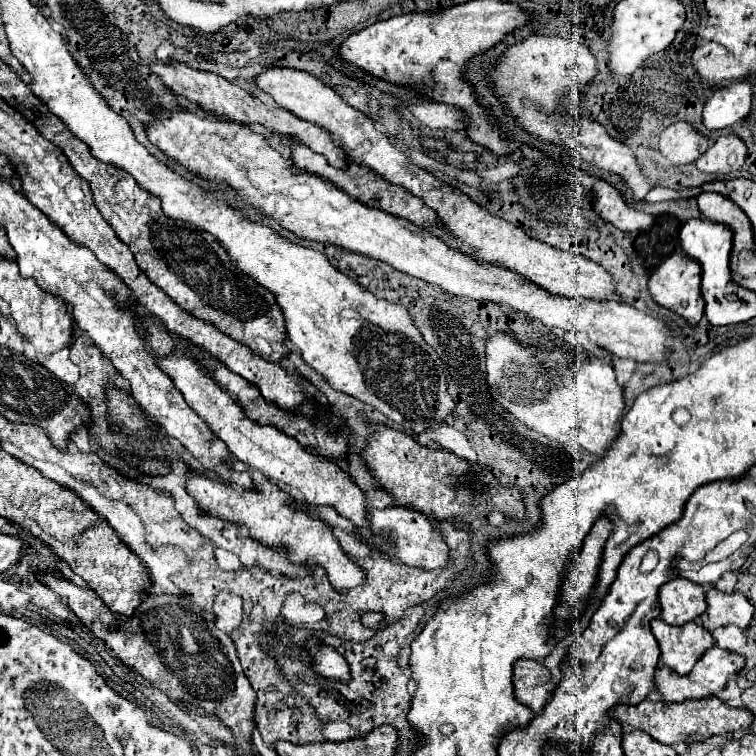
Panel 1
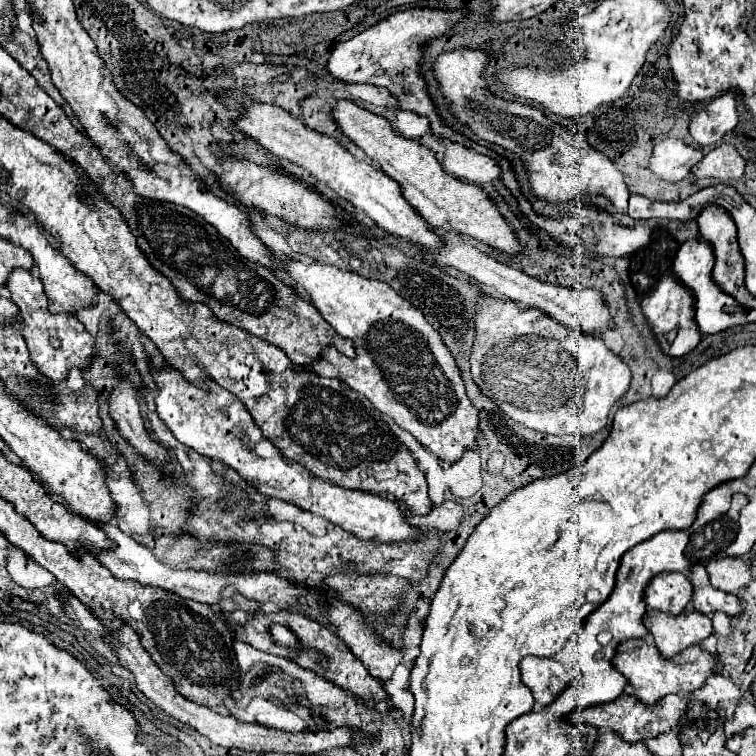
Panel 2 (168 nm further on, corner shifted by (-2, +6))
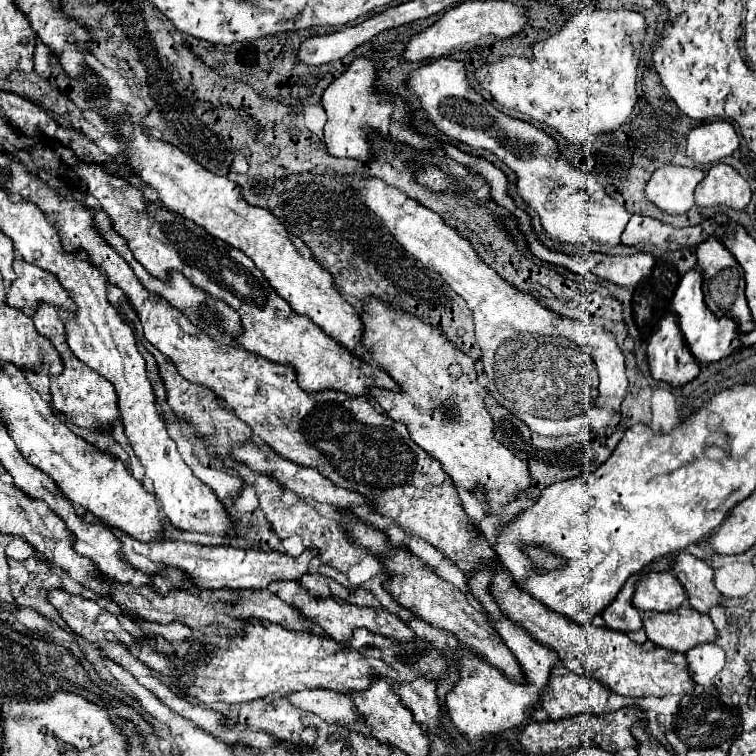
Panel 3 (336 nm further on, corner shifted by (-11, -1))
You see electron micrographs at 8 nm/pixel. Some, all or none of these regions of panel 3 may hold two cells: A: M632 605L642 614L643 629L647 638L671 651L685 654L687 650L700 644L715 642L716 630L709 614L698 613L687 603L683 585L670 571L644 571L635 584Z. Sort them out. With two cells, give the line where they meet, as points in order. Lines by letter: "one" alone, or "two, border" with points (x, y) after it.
A: two, border (686, 603), (673, 610), (646, 610), (641, 613)

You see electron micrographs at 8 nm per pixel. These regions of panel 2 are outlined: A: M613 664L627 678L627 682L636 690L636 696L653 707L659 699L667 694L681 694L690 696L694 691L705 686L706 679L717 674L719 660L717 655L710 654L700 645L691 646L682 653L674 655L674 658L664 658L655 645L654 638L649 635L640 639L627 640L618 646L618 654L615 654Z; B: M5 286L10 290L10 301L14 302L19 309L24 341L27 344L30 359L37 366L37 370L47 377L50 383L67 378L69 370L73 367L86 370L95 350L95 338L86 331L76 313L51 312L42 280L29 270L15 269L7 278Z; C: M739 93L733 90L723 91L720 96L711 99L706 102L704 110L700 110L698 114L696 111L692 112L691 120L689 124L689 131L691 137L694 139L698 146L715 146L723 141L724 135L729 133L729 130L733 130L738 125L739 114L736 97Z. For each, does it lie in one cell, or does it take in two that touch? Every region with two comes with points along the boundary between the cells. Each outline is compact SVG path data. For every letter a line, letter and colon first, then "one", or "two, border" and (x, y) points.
A: one
B: one
C: one

